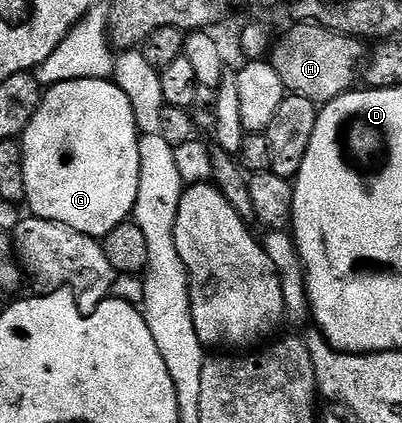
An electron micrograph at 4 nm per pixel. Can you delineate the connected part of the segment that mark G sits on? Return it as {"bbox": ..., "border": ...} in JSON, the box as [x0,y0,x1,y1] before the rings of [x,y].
{"bbox":[22,78,140,239],"border":[[[93,78],[92,80],[68,80],[49,87],[42,95],[40,108],[36,108],[36,116],[28,124],[28,128],[22,133],[22,155],[24,156],[24,184],[26,185],[26,202],[31,206],[33,217],[44,220],[56,220],[60,224],[68,224],[68,228],[76,228],[76,232],[84,232],[96,239],[103,239],[112,228],[127,221],[134,213],[136,204],[136,192],[140,188],[140,141],[136,116],[132,112],[132,104],[128,104],[128,96],[114,81],[109,78]]]}

